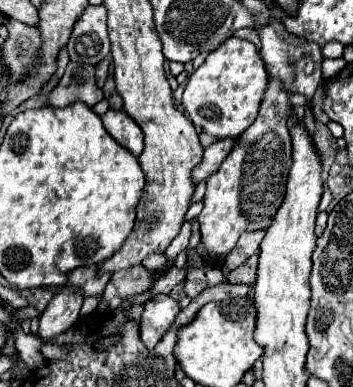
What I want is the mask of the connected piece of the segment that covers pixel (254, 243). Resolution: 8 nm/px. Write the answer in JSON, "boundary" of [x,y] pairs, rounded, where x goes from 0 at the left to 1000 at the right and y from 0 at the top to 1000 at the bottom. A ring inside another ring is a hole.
{"boundary":[[[691,597],[691,602],[680,607],[669,638],[640,659],[640,690],[646,690],[646,695],[669,695],[669,690],[686,685],[703,664],[714,664],[720,654],[731,654],[742,612],[748,612],[748,597]]]}

